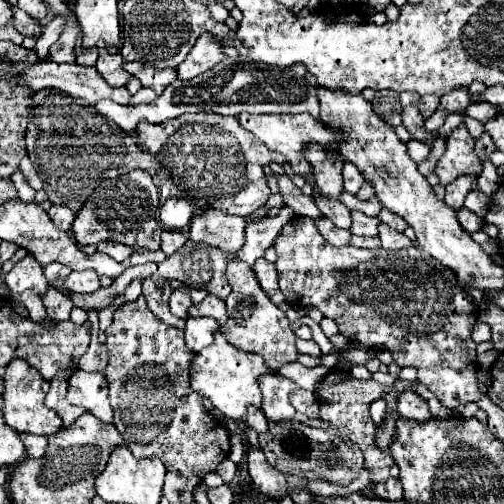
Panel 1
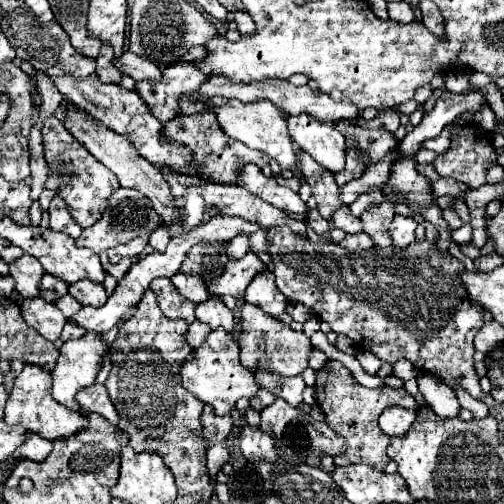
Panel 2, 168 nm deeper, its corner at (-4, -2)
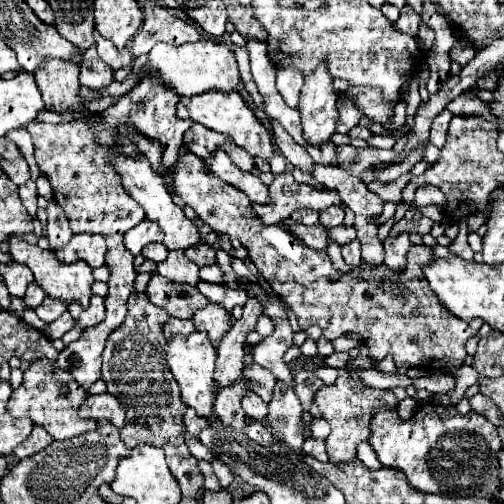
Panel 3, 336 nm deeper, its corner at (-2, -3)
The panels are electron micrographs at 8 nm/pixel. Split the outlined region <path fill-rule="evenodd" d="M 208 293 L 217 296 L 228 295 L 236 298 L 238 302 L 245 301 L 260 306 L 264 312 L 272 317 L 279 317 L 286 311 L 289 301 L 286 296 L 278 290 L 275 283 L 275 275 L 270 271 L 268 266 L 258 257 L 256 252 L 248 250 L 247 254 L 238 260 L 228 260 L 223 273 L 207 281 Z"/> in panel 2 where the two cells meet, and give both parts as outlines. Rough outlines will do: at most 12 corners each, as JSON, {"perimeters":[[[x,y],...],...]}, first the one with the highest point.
{"perimeters":[[[248,250],[207,281],[208,293],[243,301],[253,278],[268,266]],[[264,269],[251,280],[243,301],[272,317],[289,304],[275,275]]]}

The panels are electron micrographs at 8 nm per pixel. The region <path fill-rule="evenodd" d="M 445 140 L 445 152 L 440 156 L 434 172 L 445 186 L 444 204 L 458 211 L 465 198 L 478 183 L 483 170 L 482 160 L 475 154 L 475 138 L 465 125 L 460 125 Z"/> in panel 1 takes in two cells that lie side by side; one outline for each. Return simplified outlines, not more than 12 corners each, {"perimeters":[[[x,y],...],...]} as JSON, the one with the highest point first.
{"perimeters":[[[465,125],[446,138],[434,168],[446,187],[458,177],[479,177],[482,160]],[[458,177],[446,185],[444,204],[458,211],[478,177]]]}

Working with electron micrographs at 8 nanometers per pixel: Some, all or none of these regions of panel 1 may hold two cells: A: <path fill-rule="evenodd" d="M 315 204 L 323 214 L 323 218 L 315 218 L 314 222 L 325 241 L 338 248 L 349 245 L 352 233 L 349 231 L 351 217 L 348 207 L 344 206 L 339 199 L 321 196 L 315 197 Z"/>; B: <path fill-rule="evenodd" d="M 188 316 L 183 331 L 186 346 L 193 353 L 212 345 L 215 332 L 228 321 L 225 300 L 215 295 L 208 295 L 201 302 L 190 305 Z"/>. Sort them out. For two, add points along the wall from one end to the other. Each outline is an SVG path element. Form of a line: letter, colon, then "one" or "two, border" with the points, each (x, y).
A: two, border (323, 217), (327, 217), (337, 227), (348, 229)
B: two, border (189, 317), (191, 315), (209, 316), (219, 325)

